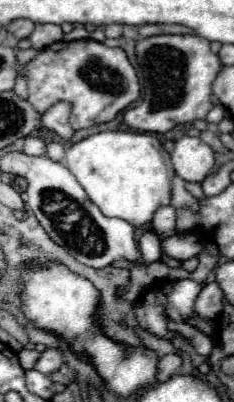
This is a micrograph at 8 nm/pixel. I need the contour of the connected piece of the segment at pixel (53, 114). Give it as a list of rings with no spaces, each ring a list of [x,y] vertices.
[[[59,102],[59,104],[55,104],[51,110],[47,110],[43,114],[43,126],[47,130],[55,132],[57,136],[61,136],[63,142],[69,142],[73,132],[75,132],[71,128],[71,124],[69,124],[69,112],[71,112],[69,104],[67,102]]]

